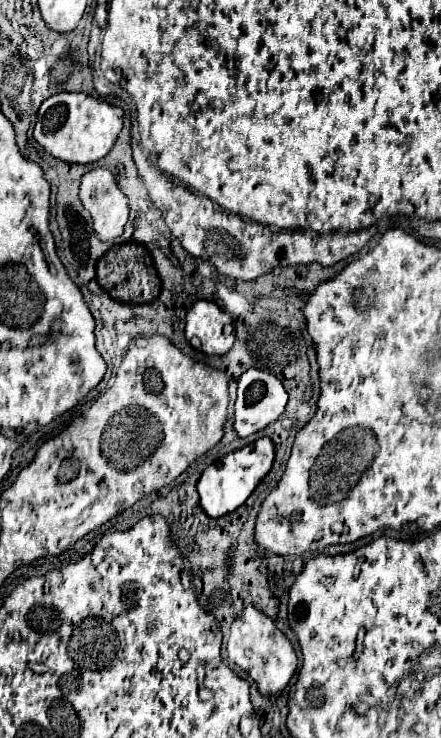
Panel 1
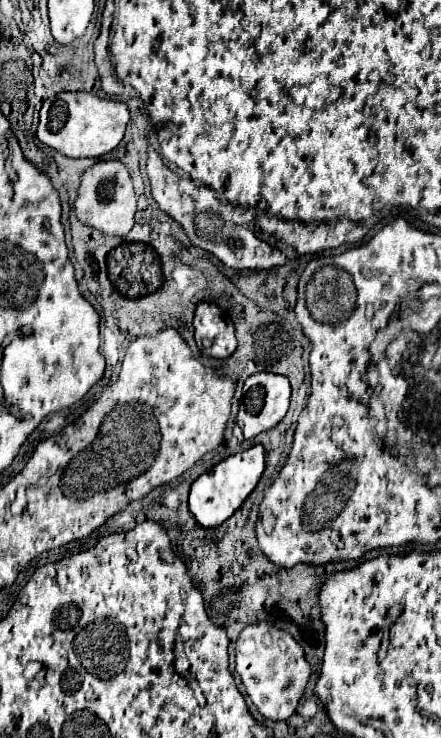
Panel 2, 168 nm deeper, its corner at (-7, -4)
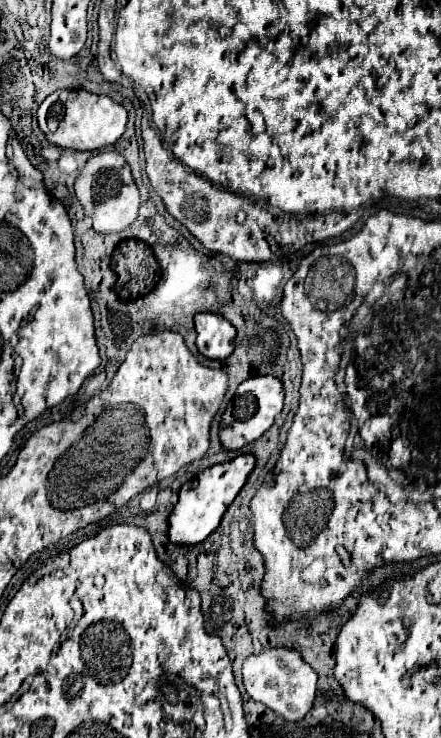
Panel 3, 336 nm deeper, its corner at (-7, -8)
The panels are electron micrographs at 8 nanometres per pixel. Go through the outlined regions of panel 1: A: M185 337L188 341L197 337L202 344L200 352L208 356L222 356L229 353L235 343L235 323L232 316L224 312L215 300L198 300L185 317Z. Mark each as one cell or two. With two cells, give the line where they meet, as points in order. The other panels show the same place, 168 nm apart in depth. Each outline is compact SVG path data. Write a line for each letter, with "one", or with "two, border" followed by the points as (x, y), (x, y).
A: one

